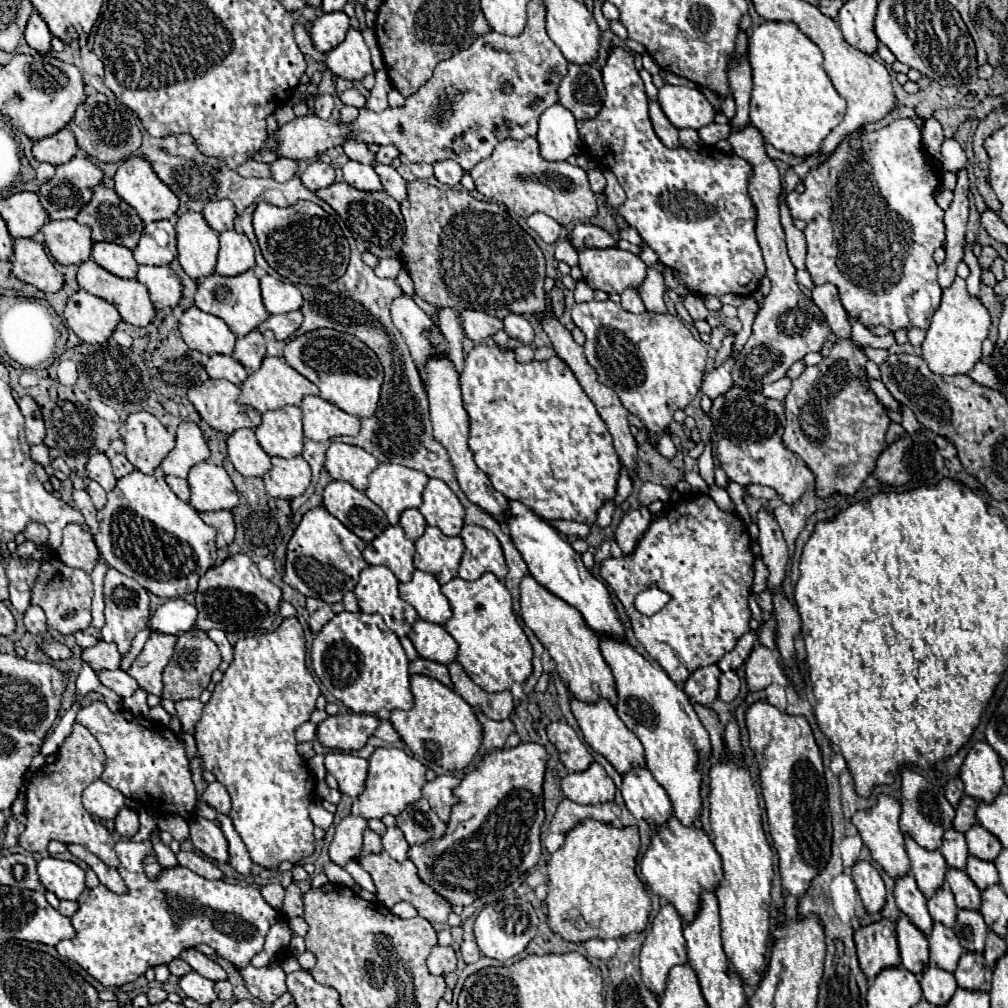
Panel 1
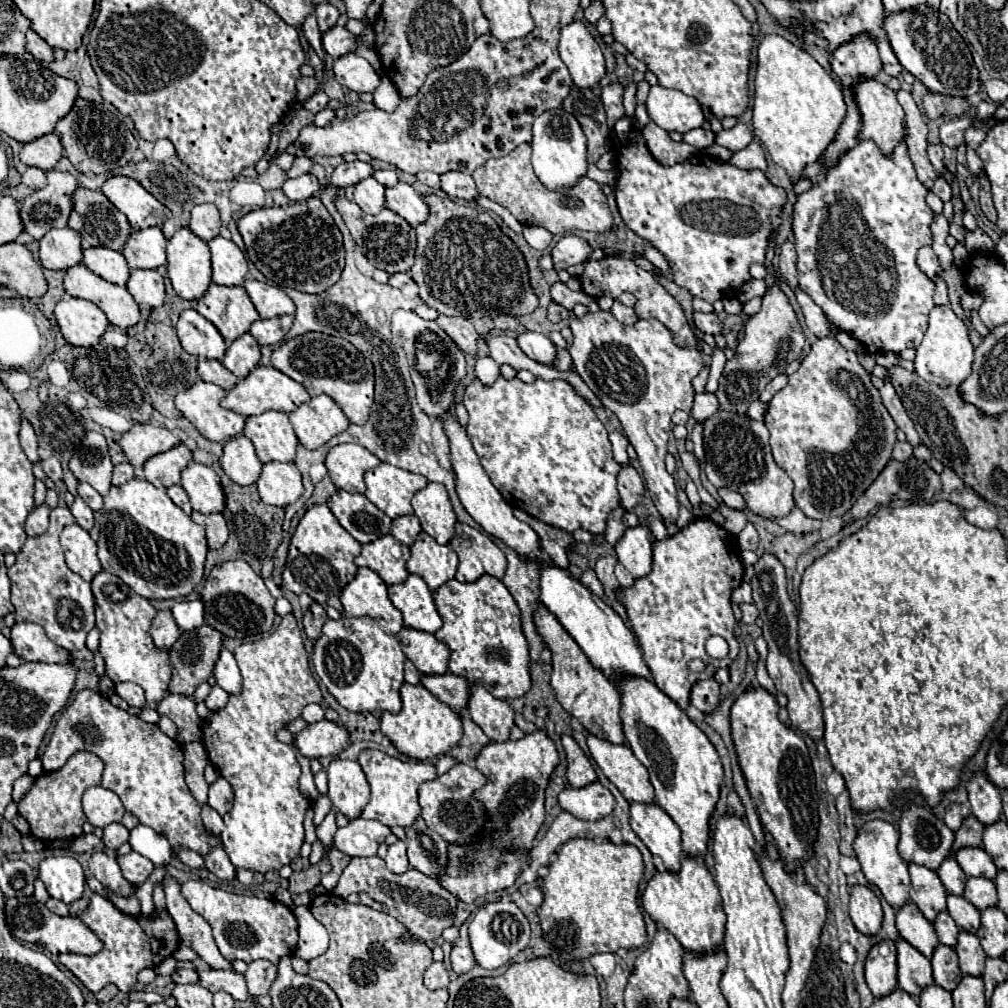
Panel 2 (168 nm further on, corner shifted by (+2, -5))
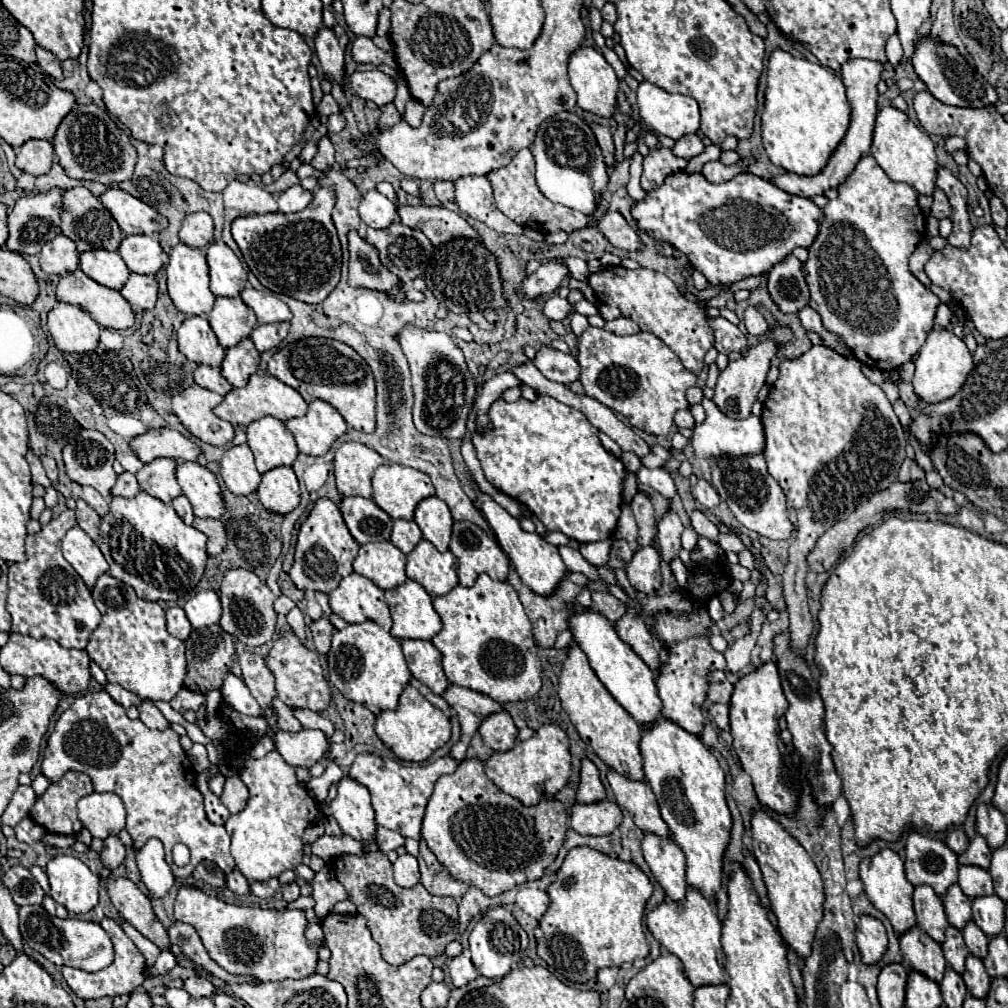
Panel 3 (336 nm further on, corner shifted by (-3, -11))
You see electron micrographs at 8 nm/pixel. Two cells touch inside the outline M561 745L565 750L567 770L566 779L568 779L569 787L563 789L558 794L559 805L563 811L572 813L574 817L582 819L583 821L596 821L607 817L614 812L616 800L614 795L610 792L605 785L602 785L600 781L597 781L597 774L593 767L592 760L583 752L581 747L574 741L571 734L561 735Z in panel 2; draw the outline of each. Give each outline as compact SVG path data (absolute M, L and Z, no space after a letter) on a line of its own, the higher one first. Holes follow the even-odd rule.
M571 734L561 735L561 745L565 750L567 770L566 779L571 787L584 787L597 781L597 774L592 760L583 752L574 741Z
M600 781L584 787L566 787L558 794L559 805L563 811L572 813L583 821L596 821L614 812L614 795Z

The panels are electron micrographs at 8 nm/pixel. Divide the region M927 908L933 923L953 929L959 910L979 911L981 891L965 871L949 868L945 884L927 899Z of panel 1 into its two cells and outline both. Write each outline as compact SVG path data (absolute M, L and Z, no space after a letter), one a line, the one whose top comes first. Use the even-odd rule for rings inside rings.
M949 868L946 871L945 883L952 891L953 900L959 910L979 911L981 908L981 891L968 878L965 871Z
M947 883L937 890L934 896L927 899L927 908L933 923L953 929L959 908L956 907L956 901L953 900L952 891L949 891Z

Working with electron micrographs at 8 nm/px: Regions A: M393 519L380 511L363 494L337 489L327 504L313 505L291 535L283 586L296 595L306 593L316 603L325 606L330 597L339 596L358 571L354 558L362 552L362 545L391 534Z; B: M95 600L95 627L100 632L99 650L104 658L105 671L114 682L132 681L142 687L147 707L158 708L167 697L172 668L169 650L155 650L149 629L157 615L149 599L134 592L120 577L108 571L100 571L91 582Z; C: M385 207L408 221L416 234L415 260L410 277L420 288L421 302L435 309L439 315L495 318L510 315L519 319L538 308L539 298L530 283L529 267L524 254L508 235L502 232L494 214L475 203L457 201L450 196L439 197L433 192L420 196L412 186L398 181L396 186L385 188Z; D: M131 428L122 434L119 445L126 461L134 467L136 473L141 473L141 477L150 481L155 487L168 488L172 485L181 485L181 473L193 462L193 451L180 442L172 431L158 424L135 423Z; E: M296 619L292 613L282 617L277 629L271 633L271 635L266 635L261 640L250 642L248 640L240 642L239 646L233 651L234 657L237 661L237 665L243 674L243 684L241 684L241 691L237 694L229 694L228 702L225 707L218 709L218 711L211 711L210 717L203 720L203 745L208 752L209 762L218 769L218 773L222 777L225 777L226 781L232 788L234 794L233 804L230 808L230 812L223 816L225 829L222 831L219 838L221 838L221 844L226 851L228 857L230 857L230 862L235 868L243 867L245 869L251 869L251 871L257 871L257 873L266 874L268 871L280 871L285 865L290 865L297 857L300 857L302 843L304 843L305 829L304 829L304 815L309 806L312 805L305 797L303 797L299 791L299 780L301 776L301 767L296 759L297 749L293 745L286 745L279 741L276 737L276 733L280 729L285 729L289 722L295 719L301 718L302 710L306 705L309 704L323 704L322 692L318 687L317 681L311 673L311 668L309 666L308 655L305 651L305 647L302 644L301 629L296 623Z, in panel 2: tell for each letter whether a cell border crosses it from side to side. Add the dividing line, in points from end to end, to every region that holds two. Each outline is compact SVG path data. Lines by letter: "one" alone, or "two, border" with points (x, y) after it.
A: two, border (327, 503), (329, 510), (337, 521), (361, 545)
B: one
C: two, border (422, 196), (422, 200), (428, 207), (428, 215), (422, 222), (413, 226)
D: two, border (180, 443), (152, 456), (143, 465), (141, 473)
E: one

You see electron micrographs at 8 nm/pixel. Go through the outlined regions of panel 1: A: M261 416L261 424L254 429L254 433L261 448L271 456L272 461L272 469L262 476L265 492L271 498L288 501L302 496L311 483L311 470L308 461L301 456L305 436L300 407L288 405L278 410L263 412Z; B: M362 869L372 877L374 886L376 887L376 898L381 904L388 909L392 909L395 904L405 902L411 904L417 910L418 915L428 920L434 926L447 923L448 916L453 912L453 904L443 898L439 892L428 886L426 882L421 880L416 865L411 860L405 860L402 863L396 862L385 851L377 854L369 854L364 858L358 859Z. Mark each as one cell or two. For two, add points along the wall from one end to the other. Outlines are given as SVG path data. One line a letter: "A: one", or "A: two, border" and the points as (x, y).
A: two, border (300, 455), (288, 458), (277, 455), (271, 457)
B: one

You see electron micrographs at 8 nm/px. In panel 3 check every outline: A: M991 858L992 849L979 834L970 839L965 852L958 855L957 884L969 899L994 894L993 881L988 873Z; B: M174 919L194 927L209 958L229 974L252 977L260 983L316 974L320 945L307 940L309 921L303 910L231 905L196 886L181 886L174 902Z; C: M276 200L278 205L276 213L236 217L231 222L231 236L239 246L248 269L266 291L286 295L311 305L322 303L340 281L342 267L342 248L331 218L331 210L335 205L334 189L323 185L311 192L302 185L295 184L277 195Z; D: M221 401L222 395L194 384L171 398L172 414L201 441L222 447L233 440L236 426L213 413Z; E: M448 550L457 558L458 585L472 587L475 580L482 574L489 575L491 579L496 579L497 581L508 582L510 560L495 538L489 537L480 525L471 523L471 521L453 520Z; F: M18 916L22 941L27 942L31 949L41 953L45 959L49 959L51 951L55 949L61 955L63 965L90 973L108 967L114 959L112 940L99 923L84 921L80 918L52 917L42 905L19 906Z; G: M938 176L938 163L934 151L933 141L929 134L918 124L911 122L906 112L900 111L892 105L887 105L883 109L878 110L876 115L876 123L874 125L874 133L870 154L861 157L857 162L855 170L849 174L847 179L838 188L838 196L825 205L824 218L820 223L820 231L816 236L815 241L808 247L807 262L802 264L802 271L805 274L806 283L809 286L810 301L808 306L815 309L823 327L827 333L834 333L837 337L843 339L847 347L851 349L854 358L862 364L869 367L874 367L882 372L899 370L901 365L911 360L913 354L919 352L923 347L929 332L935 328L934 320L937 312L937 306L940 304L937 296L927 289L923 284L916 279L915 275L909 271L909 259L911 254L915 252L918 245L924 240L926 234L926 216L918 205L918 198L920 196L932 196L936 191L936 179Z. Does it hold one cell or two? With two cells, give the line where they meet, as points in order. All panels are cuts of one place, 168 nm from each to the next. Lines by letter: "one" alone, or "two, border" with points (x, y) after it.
A: two, border (960, 865), (974, 864), (987, 870)
B: one
C: two, border (312, 191), (312, 198), (301, 210), (278, 212)
D: one
E: one
F: one
G: two, border (870, 153), (878, 166), (893, 181), (905, 182), (920, 195)

